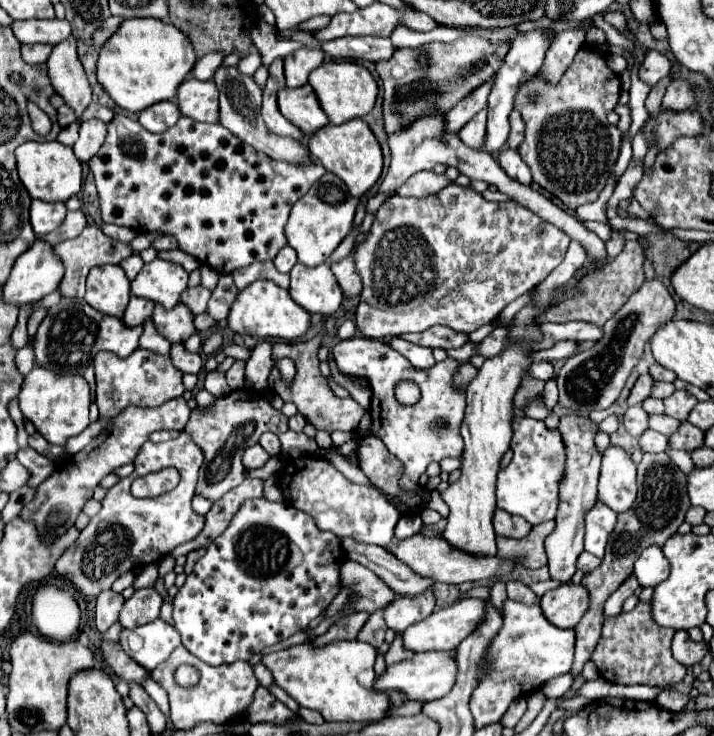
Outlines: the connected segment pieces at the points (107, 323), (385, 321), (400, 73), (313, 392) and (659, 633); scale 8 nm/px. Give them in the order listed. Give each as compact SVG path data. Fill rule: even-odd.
M61 299L59 305L47 311L45 319L37 327L33 353L37 365L53 373L83 375L83 371L87 369L85 365L89 365L99 351L111 351L119 357L131 355L139 347L141 331L143 327L125 327L117 317L101 317L101 313L83 299Z
M451 183L439 195L431 195L431 197L423 197L423 199L393 195L375 213L375 221L373 221L373 227L369 229L367 237L361 243L357 243L355 249L353 249L355 269L357 269L357 273L361 277L361 283L363 283L359 305L355 309L355 325L369 339L385 339L385 337L411 333L411 331L425 331L425 329L429 329L433 325L447 325L447 327L451 327L455 331L471 333L471 331L479 329L481 325L493 321L513 299L517 299L519 295L527 293L531 287L537 287L563 261L569 243L571 243L571 237L567 233L563 233L555 225L543 221L539 215L531 213L527 207L523 207L519 203L513 203L513 201L507 201L507 203L485 201L483 195L473 191L471 187L459 187L459 185Z
M471 33L455 39L453 43L429 43L419 49L395 49L389 61L377 63L377 73L383 81L385 131L395 133L417 117L433 111L447 113L455 103L459 103L465 95L469 95L499 71L507 49L509 43L497 45ZM421 53L429 55L427 67L421 67L417 61Z
M331 317L324 322L324 331L316 337L313 337L313 339L309 339L309 341L291 341L291 343L281 341L281 343L275 343L275 345L273 345L273 361L277 361L277 359L281 359L281 357L289 357L289 359L293 359L297 373L295 373L291 385L287 385L287 383L281 379L281 373L279 373L277 367L273 367L273 371L271 371L271 375L269 375L269 385L271 385L271 389L273 389L283 401L295 403L297 409L299 409L299 413L305 415L305 419L307 419L309 423L313 423L317 429L325 429L325 431L329 431L329 433L331 433L331 431L337 431L337 429L341 429L341 431L353 431L353 429L359 425L361 417L367 413L367 411L365 411L357 401L353 401L351 397L345 397L345 399L335 397L335 393L333 393L333 391L329 389L329 385L327 385L327 379L325 379L325 377L321 375L321 371L319 371L317 349L319 349L319 345L321 345L324 334L331 333L334 326L335 320Z
M639 601L631 613L621 613L605 621L603 635L591 661L599 669L599 675L611 683L621 685L651 685L651 687L675 687L685 677L685 667L671 655L671 639L675 629L655 625L651 617L651 601Z

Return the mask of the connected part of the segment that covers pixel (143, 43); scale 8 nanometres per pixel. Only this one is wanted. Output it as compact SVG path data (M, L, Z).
M125 19L115 37L99 53L97 79L119 107L141 113L159 101L171 101L195 61L197 57L189 37L175 25L161 19Z

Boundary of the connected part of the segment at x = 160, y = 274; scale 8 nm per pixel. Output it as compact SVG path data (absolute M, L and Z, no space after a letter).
M153 259L145 263L135 281L131 281L131 295L149 299L171 309L179 303L181 293L187 289L187 271L171 261Z

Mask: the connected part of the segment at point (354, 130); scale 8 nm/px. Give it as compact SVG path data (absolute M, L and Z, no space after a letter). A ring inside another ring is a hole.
M351 119L343 125L327 125L325 129L319 129L317 133L311 135L307 147L309 147L311 155L327 171L335 173L337 177L341 177L347 183L349 193L353 197L361 197L363 193L367 193L381 177L383 153L381 153L381 147L379 147L373 131L369 129L369 125L363 119Z

